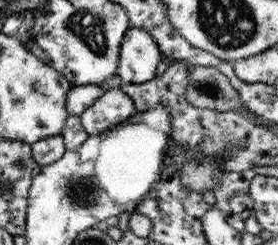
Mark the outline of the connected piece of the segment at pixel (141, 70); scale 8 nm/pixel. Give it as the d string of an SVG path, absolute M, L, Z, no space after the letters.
M131 27L122 43L119 79L126 84L151 81L162 59L157 41L144 30Z

